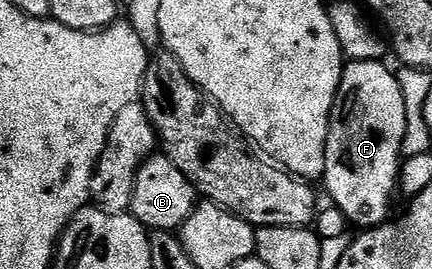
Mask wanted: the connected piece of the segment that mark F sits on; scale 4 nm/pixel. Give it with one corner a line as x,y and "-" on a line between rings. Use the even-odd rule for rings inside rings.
357,60
348,62
343,69
341,85
337,89
335,104
331,110
331,124
325,145
325,169
321,184
327,190
335,207
359,229
379,227
388,222
391,198
397,195
399,168
403,155
403,138
407,132
405,97
401,93
398,74
380,60

